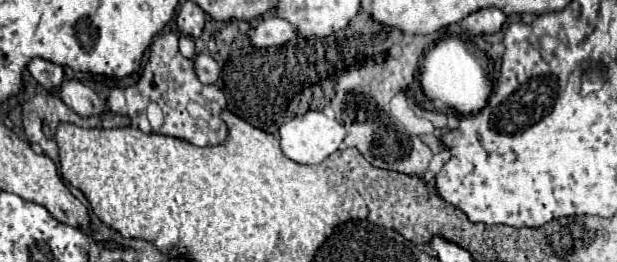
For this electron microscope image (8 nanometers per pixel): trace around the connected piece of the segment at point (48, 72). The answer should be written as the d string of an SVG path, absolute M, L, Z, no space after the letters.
M33 59L29 63L29 73L35 77L39 85L43 85L49 93L53 93L63 83L63 69L45 59Z

